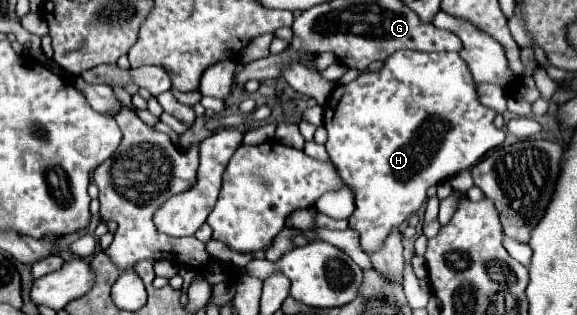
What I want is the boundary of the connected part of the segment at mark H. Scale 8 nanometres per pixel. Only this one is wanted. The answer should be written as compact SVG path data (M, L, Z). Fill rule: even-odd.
M399 50L385 60L379 72L363 72L347 86L339 84L329 94L323 110L329 132L325 148L341 180L353 192L355 210L347 222L359 234L359 244L365 254L377 252L385 238L423 206L431 186L449 180L459 170L475 166L491 148L505 140L505 130L493 124L497 112L479 102L471 70L457 52L427 54Z

